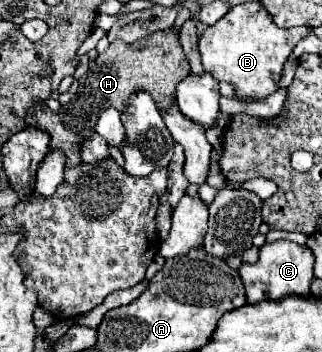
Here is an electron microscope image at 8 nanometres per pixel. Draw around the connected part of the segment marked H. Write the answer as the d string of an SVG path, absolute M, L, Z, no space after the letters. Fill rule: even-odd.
M156 30L142 40L126 44L122 40L110 42L108 50L96 58L96 66L80 78L80 90L76 96L60 106L58 112L52 112L44 104L30 106L30 114L26 114L26 124L36 124L38 128L50 134L50 146L58 148L66 154L66 166L78 166L80 160L80 140L94 132L94 122L98 120L98 110L104 106L114 106L124 112L124 102L136 90L148 90L154 94L158 106L168 106L174 102L174 90L180 78L190 74L188 60L178 42L178 30Z

